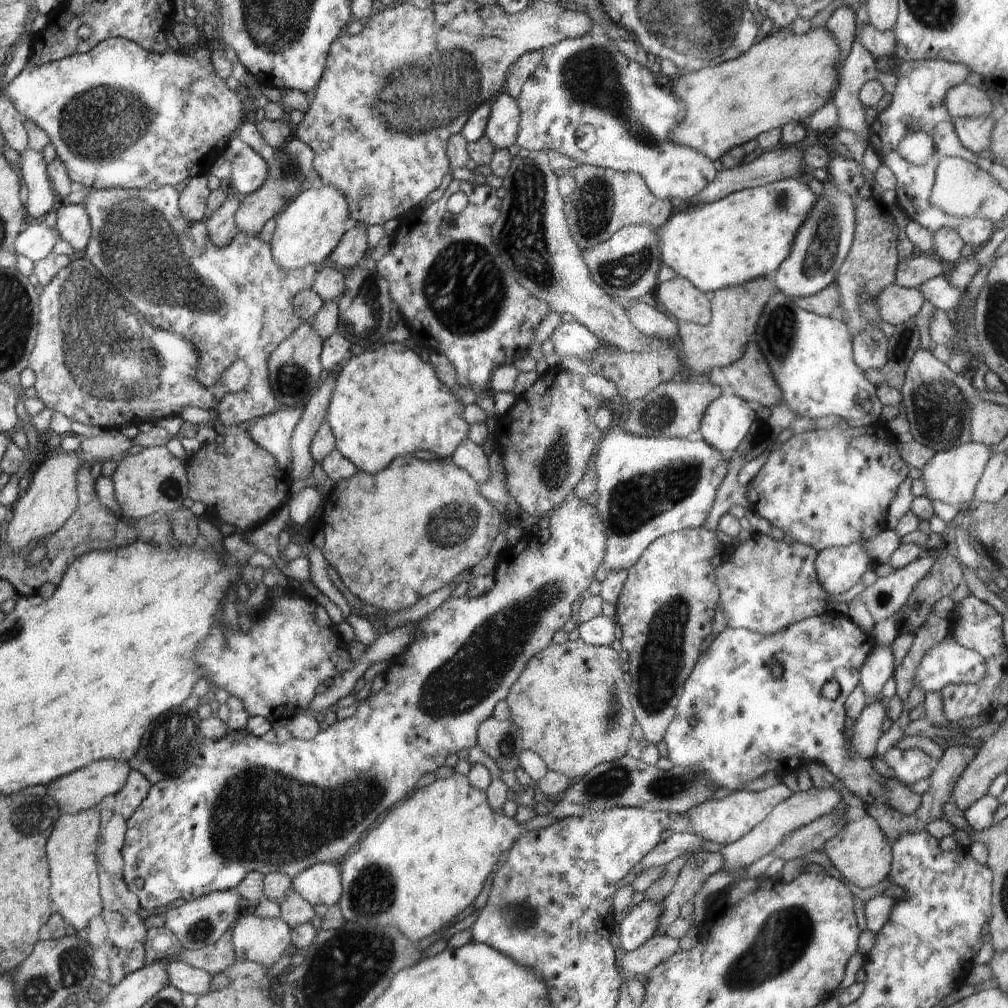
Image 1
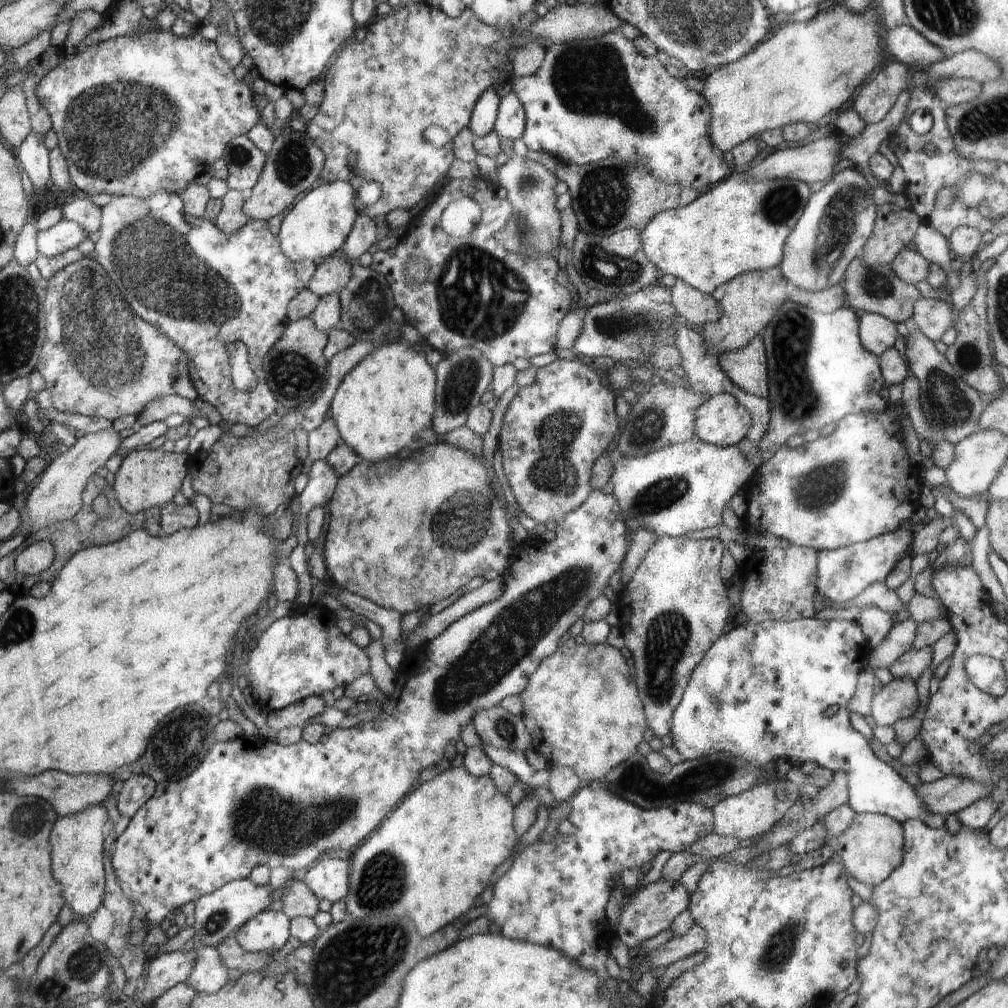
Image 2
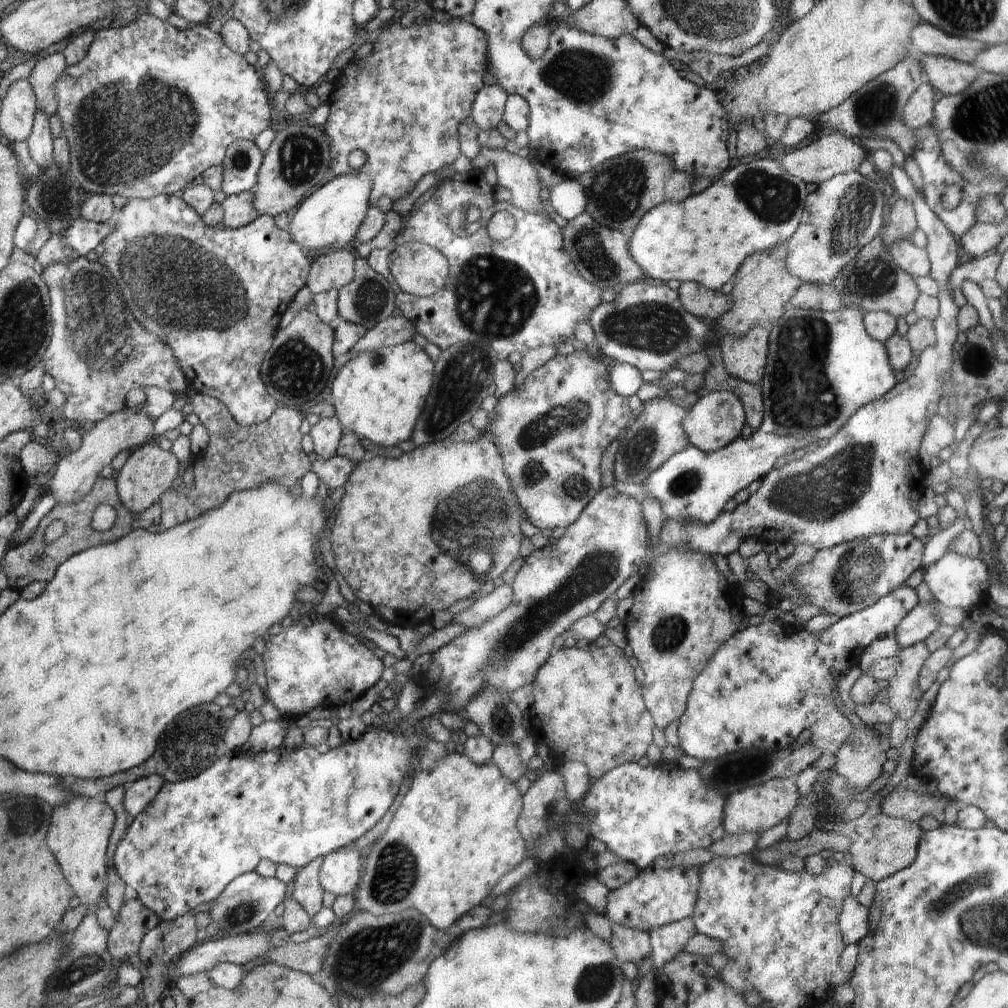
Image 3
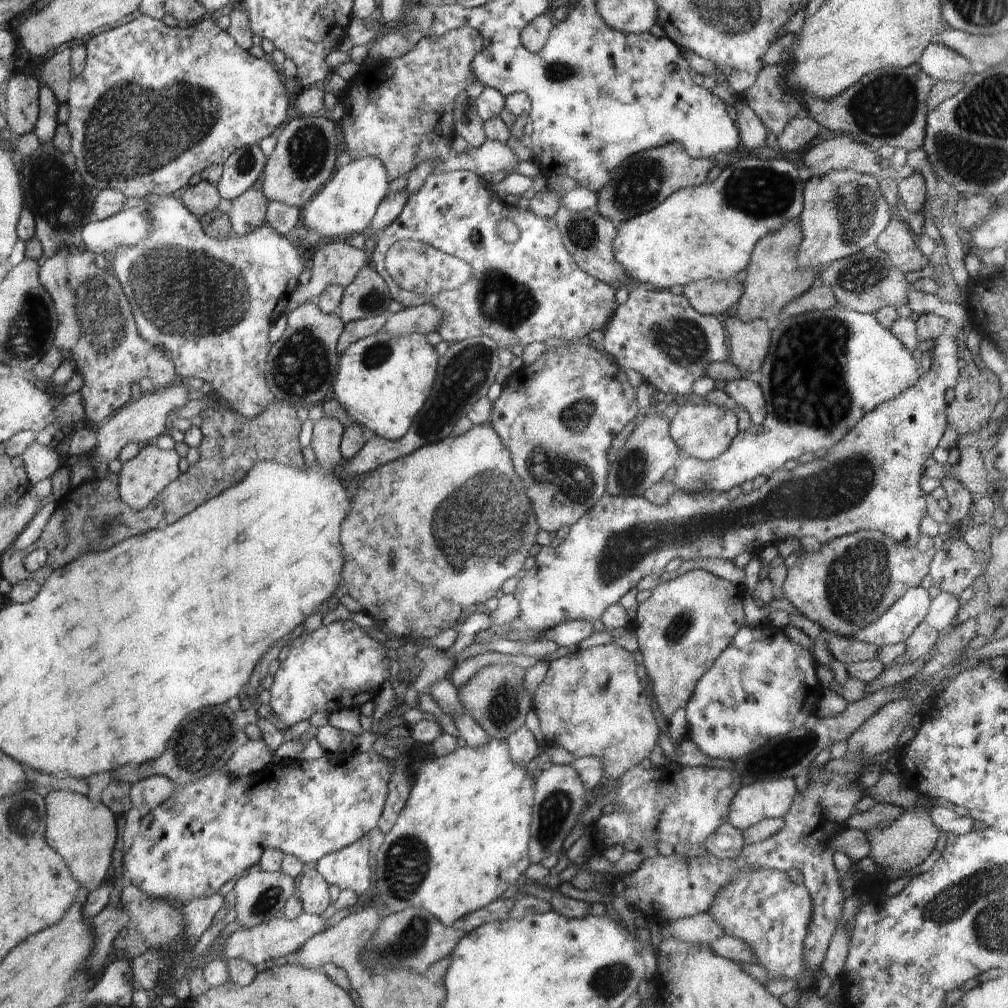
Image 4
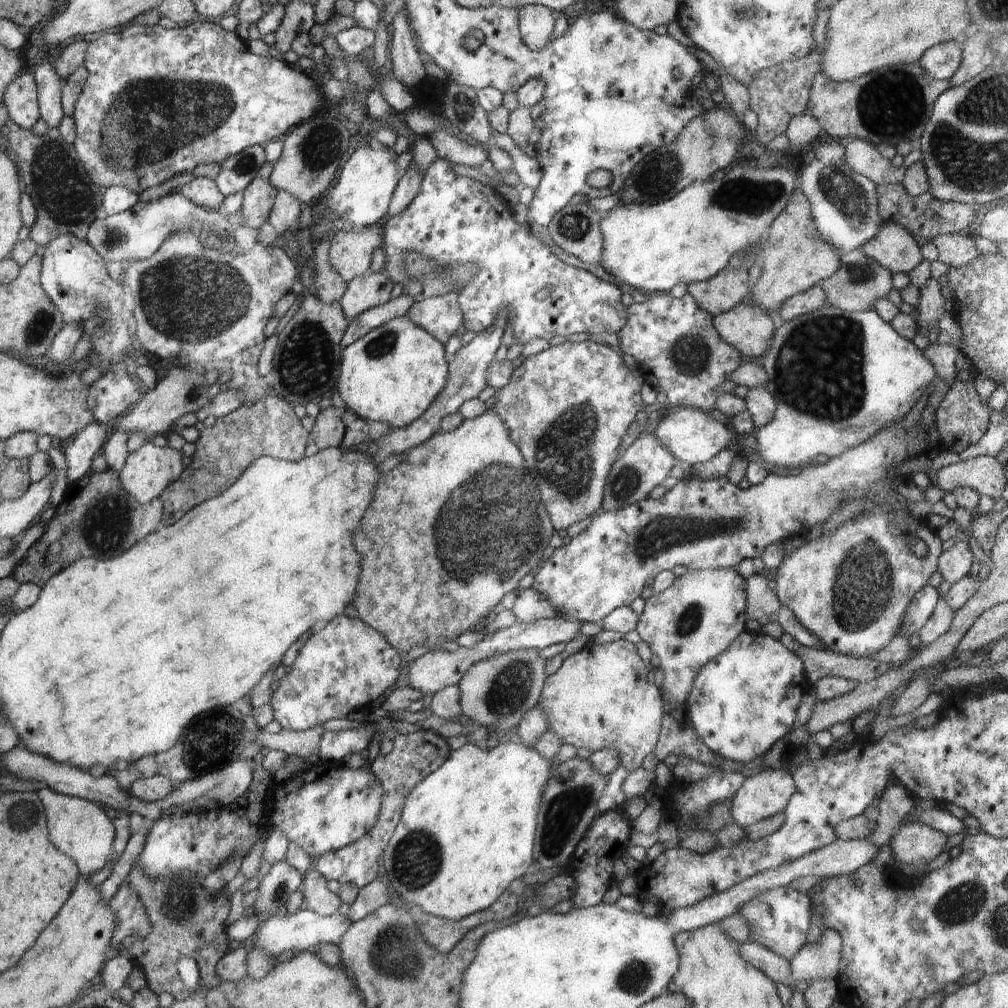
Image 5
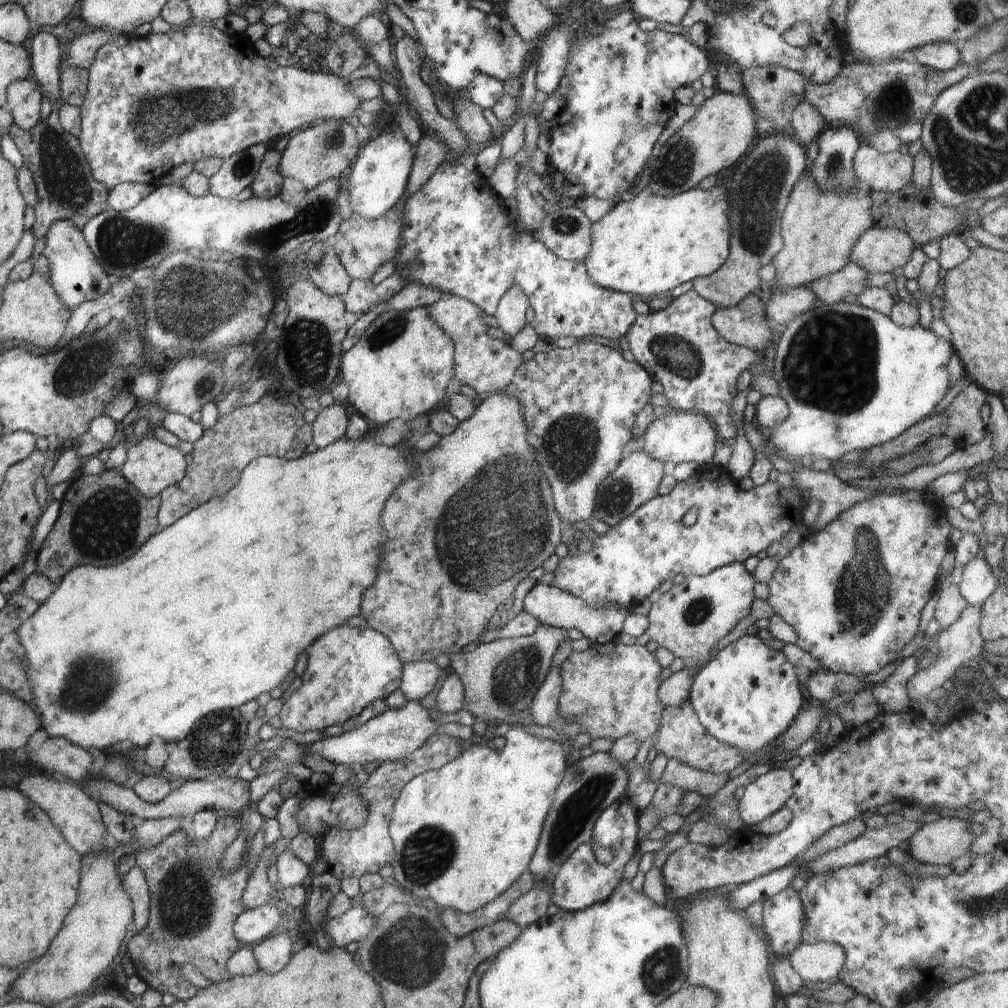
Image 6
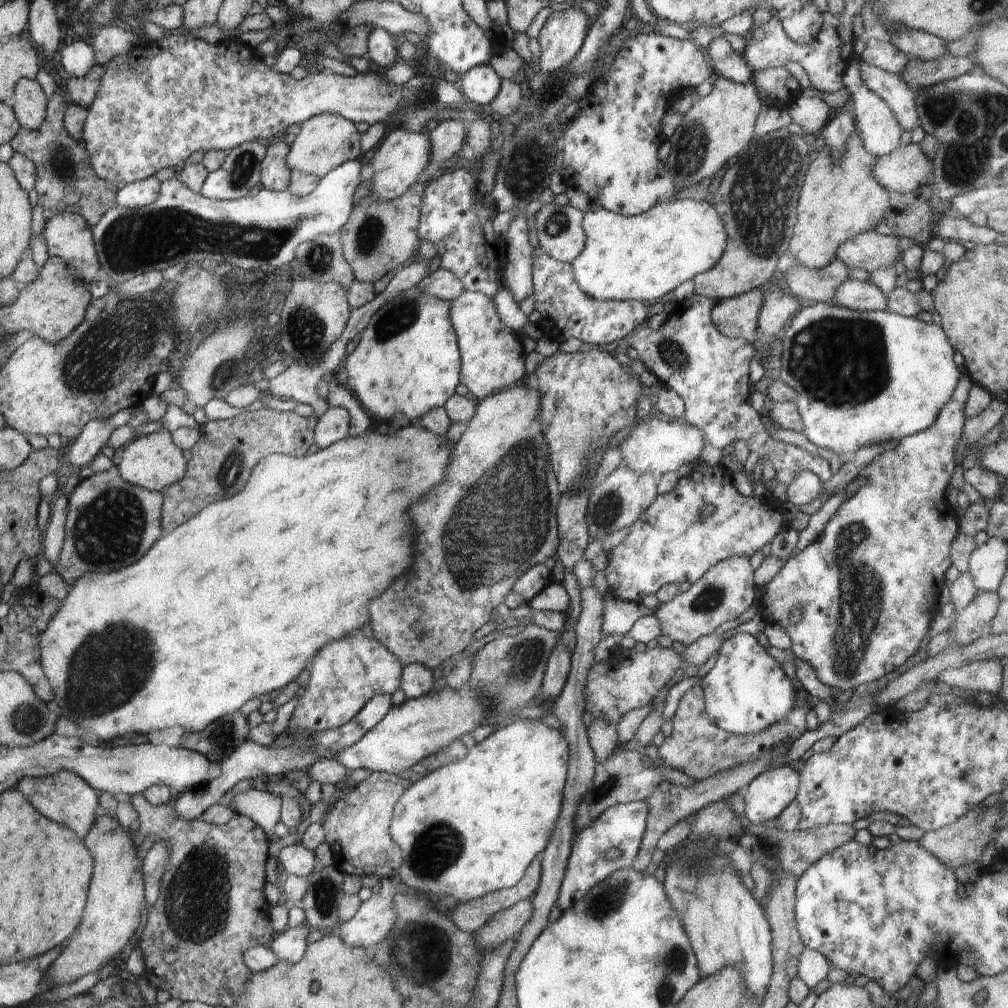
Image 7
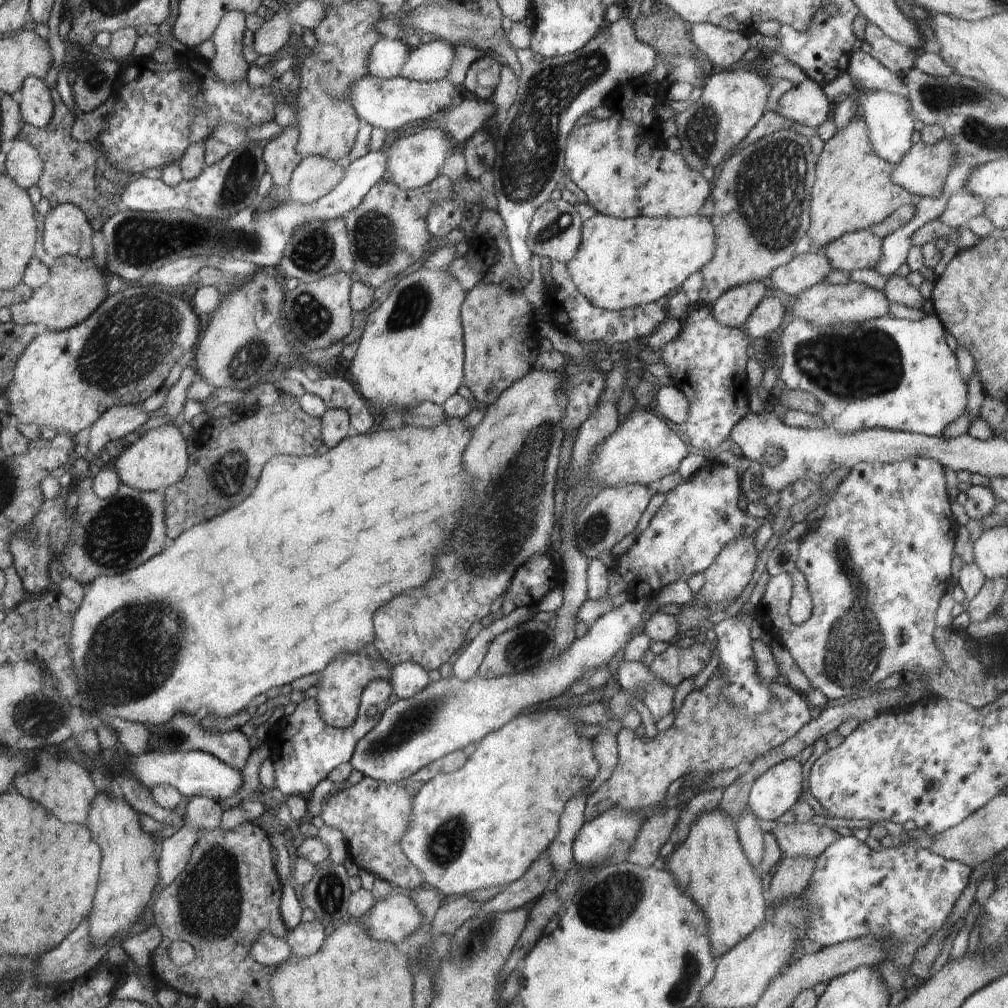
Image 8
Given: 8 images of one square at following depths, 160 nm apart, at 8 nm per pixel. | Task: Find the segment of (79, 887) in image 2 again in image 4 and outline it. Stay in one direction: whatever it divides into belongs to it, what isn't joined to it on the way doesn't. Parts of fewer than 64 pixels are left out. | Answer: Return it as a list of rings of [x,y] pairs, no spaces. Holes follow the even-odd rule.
[[[66,790],[50,792],[45,797],[45,804],[49,805],[50,812],[50,844],[54,844],[54,848],[62,852],[66,864],[74,868],[78,884],[91,893],[104,882],[108,862],[112,860],[112,850],[118,839],[114,814],[102,802],[94,803],[87,796]]]

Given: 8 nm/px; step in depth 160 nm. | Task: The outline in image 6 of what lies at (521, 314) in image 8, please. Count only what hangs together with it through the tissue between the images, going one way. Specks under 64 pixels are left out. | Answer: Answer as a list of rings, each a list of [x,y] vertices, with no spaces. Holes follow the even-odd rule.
[[[444,295],[429,307],[429,313],[457,344],[457,385],[468,384],[477,394],[485,397],[489,393],[504,391],[513,379],[516,369],[523,363],[522,355],[510,343],[488,335],[489,324],[484,322],[485,312],[471,300]]]

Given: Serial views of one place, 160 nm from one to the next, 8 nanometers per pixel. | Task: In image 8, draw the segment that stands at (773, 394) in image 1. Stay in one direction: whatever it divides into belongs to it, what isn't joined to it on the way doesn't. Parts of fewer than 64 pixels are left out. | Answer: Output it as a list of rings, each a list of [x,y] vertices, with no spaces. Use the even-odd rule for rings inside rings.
[[[752,282],[726,290],[717,302],[714,302],[713,317],[720,326],[744,329],[754,308],[769,295],[769,284]]]

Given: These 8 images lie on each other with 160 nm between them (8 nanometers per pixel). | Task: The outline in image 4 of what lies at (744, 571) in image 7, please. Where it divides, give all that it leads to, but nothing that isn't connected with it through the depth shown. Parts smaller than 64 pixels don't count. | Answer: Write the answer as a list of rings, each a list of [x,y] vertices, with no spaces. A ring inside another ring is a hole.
[[[690,570],[670,580],[662,578],[651,591],[651,596],[639,604],[637,616],[630,627],[637,635],[638,654],[643,658],[651,695],[656,698],[662,714],[669,718],[676,710],[686,709],[698,680],[712,668],[736,632],[745,626],[745,615],[740,588],[706,570]]]

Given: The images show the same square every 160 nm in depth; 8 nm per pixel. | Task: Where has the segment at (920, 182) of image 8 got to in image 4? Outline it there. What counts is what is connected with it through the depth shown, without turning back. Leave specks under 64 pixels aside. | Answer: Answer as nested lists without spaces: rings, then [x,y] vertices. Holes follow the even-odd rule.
[[[846,135],[823,140],[806,152],[806,154],[802,156],[802,159],[800,158],[800,162],[802,161],[803,166],[810,169],[812,176],[824,176],[832,171],[852,170],[859,174],[871,175],[883,180],[890,179],[893,183],[900,183],[901,180],[908,178],[908,176],[913,173],[912,169],[906,164],[897,170],[890,170],[889,167],[881,169],[880,160],[879,154],[875,153],[870,147],[855,142],[851,136]]]

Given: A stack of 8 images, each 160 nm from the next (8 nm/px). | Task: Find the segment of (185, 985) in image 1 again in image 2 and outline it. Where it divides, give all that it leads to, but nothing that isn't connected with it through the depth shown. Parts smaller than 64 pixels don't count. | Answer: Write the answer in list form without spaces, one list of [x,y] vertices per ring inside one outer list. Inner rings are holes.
[[[201,944],[197,949],[195,964],[192,966],[192,972],[186,978],[185,984],[194,988],[196,994],[200,992],[216,993],[230,981],[228,969],[222,964],[216,946],[208,947]]]

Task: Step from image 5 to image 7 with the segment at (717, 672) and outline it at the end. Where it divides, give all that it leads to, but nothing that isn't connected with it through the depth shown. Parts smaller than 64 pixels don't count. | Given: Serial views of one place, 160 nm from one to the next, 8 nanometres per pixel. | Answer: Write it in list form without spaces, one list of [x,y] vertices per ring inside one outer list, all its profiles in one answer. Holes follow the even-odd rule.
[[[749,633],[728,637],[719,648],[714,667],[703,677],[701,687],[709,719],[727,733],[754,734],[785,719],[795,705],[789,676]]]

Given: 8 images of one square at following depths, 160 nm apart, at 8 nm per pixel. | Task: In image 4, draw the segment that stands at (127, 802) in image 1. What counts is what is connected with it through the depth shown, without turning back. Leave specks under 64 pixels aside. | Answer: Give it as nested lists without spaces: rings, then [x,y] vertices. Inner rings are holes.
[[[155,775],[146,780],[140,780],[132,784],[129,791],[131,808],[140,812],[142,817],[155,810],[170,794],[174,792],[175,786],[166,776]]]

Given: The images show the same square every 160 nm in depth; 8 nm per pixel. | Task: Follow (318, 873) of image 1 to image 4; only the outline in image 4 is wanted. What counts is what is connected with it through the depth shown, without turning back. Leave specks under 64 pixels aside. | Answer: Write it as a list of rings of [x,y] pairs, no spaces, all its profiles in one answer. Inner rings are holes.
[[[364,836],[357,843],[350,844],[339,852],[332,852],[318,860],[316,869],[330,884],[340,890],[352,890],[360,898],[366,895],[372,880],[372,859],[370,859],[371,841]]]

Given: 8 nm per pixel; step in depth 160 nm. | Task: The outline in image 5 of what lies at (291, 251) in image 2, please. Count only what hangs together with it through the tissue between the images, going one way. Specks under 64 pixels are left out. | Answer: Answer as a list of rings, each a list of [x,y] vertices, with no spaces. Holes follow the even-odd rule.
[[[366,139],[339,172],[337,183],[327,192],[327,212],[333,218],[348,219],[355,228],[375,225],[388,210],[398,178],[396,178],[396,154],[393,148],[385,147],[374,139]]]

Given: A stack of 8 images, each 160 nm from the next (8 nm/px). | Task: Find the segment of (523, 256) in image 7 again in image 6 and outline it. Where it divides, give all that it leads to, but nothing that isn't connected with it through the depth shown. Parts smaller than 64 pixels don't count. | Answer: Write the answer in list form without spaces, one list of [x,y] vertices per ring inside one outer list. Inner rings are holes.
[[[518,286],[510,287],[499,300],[493,315],[498,320],[498,327],[505,332],[506,336],[513,337],[527,325],[526,309],[529,305],[529,298]]]

